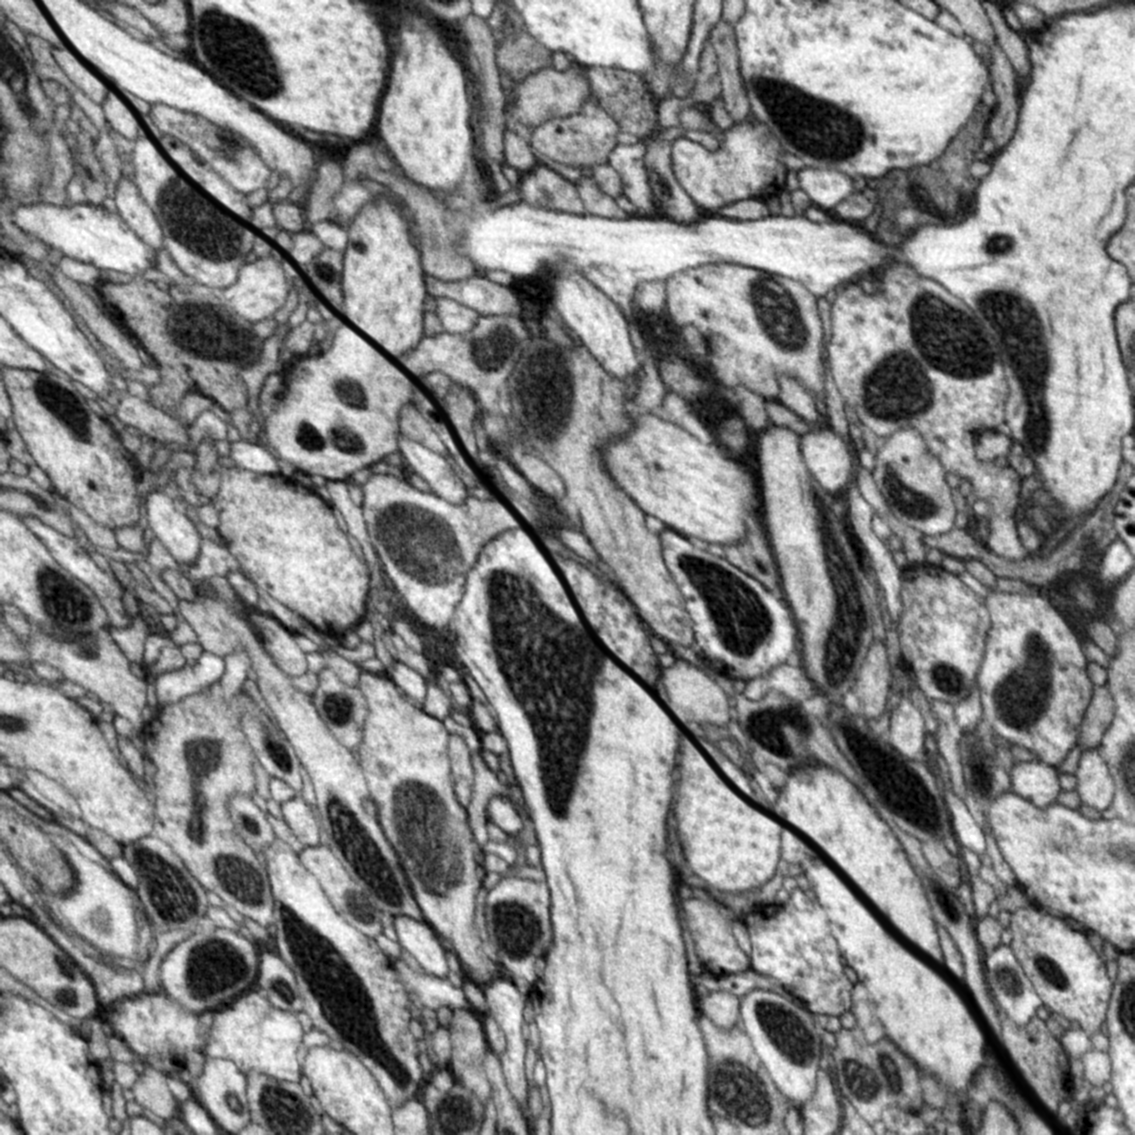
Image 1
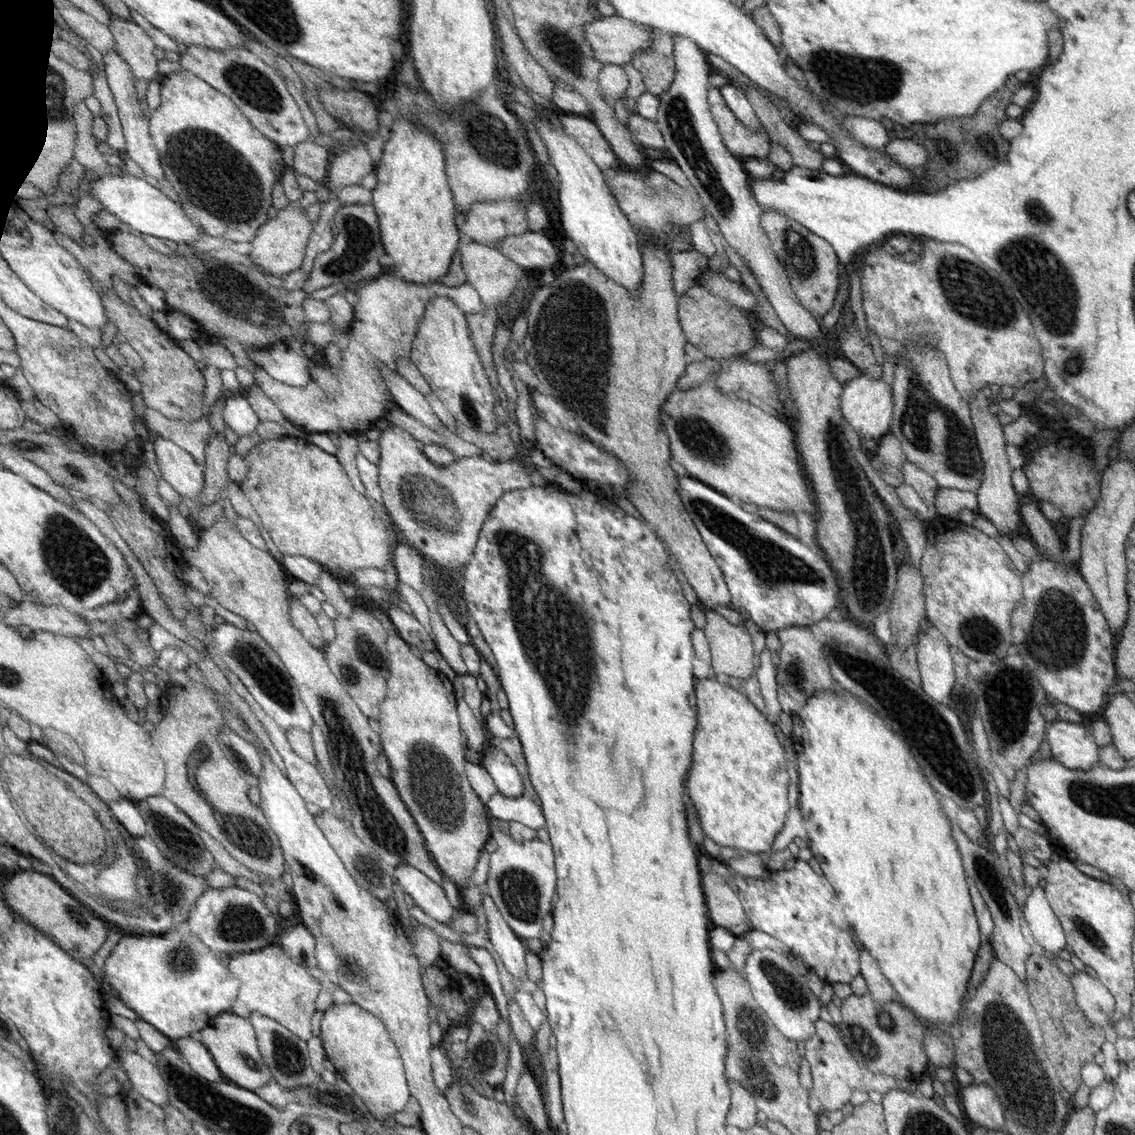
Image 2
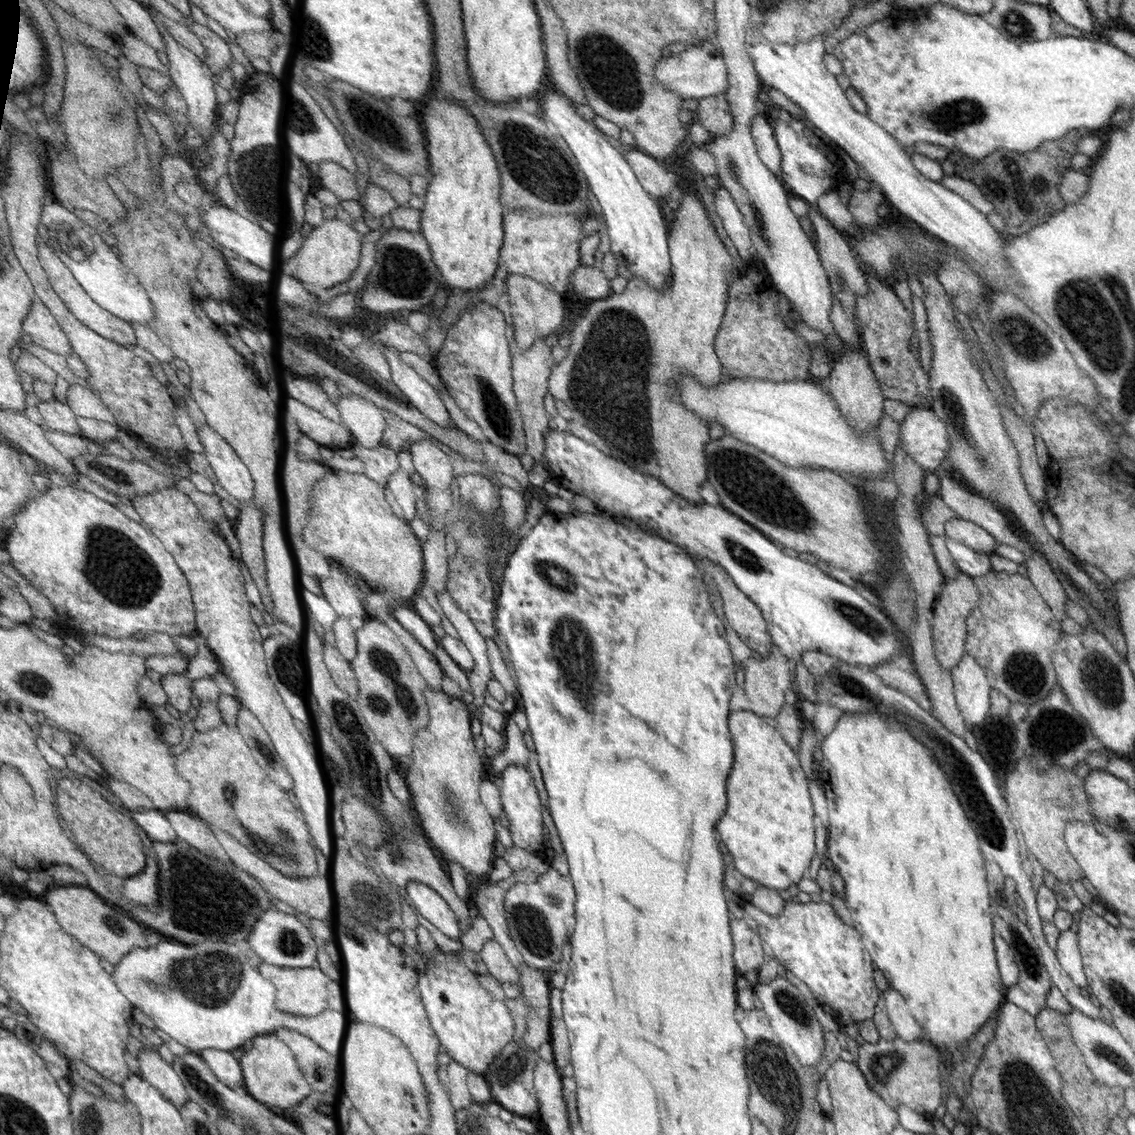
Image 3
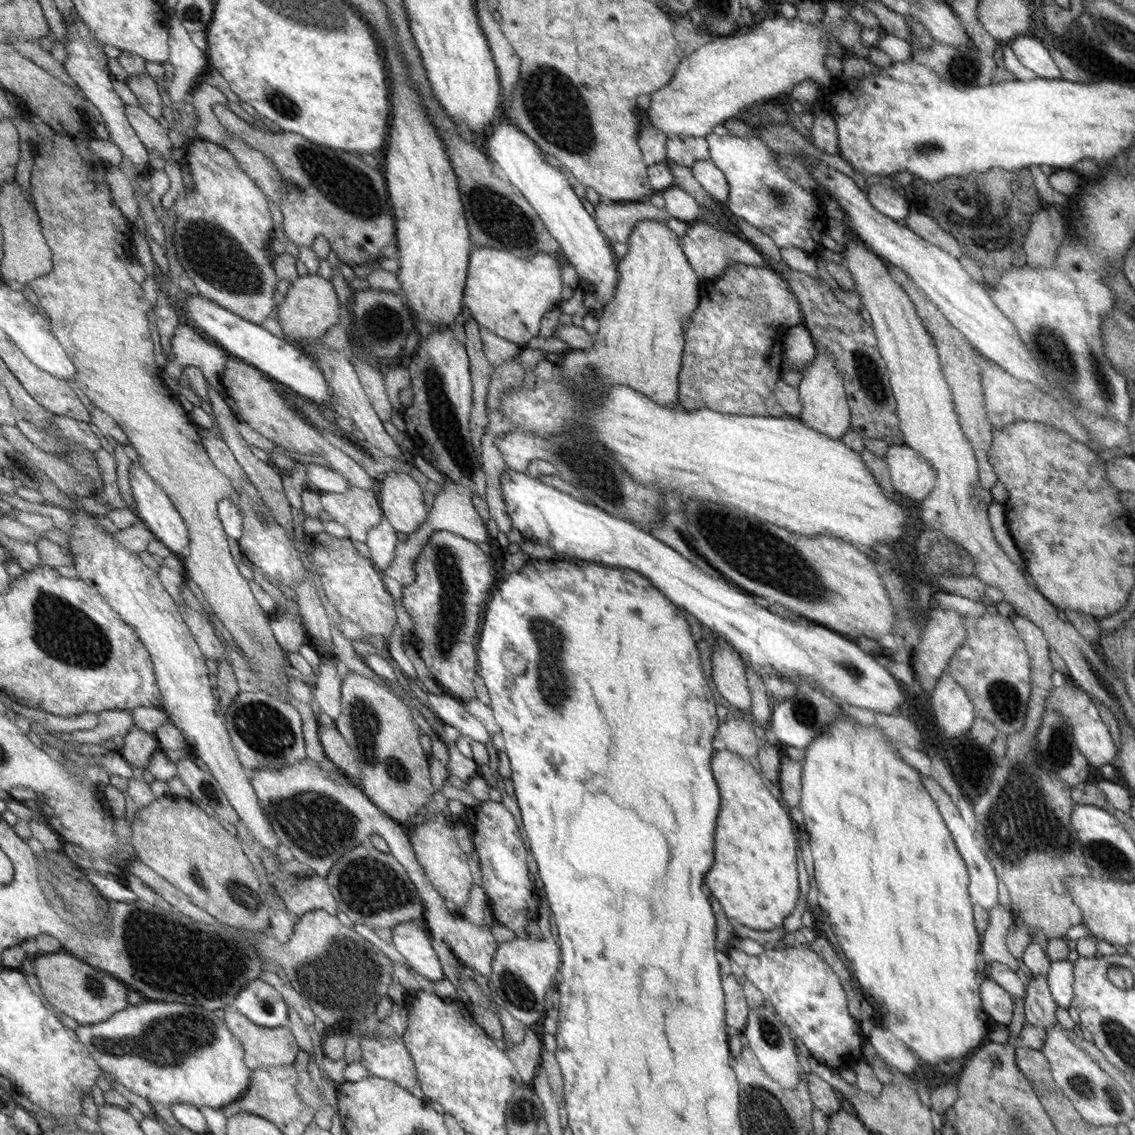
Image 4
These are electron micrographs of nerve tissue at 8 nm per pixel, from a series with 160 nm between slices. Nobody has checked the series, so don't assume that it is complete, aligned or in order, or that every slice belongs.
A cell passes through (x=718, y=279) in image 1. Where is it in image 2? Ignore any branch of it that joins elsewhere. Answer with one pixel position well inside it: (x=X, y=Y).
(x=811, y=262)

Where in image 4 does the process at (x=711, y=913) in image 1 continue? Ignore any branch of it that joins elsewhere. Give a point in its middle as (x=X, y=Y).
(x=736, y=1009)

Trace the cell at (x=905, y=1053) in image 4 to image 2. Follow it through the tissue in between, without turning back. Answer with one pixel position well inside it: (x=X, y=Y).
(x=879, y=988)

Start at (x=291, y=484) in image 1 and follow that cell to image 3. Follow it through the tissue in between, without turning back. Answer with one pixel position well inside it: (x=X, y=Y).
(x=352, y=523)

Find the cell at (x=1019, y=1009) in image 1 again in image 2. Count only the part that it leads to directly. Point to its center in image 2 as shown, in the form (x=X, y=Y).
(x=1047, y=933)

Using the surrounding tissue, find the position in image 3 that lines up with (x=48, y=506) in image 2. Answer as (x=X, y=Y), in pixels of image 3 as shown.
(x=104, y=519)

